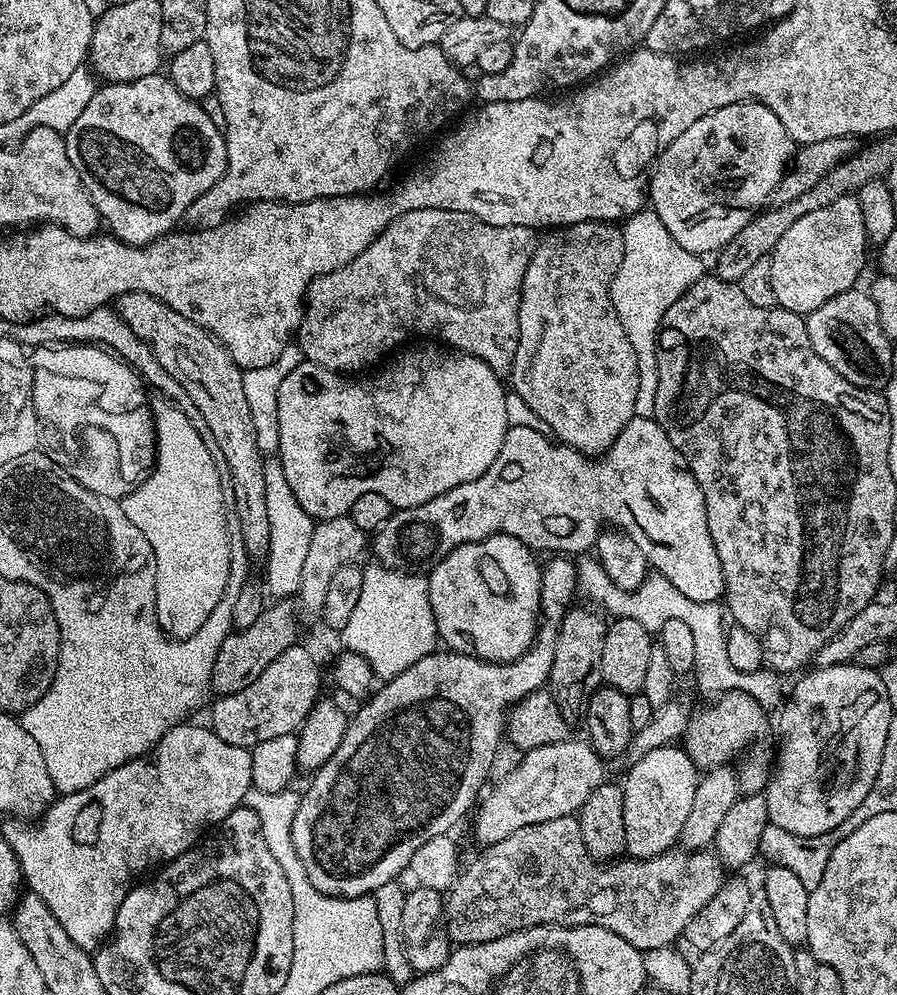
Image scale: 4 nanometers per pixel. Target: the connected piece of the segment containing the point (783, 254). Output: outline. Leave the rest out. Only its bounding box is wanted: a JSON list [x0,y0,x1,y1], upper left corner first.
[770,196,870,317]

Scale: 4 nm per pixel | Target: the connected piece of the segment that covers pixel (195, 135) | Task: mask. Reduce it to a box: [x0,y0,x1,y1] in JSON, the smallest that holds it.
[63,74,228,244]

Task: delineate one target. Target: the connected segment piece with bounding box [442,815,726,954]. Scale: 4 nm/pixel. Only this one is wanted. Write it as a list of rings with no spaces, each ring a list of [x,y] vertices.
[[[575,815],[554,818],[550,822],[526,826],[522,830],[514,830],[514,834],[510,834],[510,838],[502,838],[502,842],[489,844],[483,851],[484,853],[469,868],[467,865],[457,875],[456,883],[452,885],[443,901],[442,928],[448,940],[456,946],[485,944],[523,928],[539,928],[552,925],[561,928],[573,928],[579,924],[597,924],[610,929],[614,934],[618,934],[618,938],[626,938],[626,942],[630,942],[630,946],[634,946],[641,954],[645,954],[652,950],[658,950],[660,947],[675,945],[677,943],[675,940],[679,941],[683,937],[690,918],[694,918],[694,914],[698,914],[698,910],[702,910],[702,906],[706,906],[706,902],[710,902],[710,898],[714,898],[714,894],[718,894],[718,890],[724,885],[726,879],[726,869],[719,858],[716,857],[715,851],[712,850],[669,850],[654,858],[646,858],[645,860],[620,858],[615,862],[608,862],[601,866],[592,859],[592,855],[586,850],[586,846],[582,842],[580,822]]]

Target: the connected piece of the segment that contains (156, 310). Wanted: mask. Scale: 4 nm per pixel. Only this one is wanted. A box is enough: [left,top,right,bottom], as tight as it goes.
[118,292,270,562]

